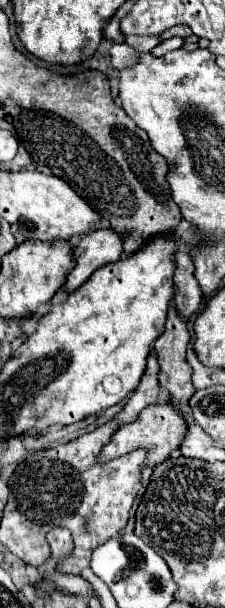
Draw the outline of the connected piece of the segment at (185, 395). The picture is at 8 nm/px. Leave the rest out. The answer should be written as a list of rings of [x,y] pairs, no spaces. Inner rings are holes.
[[[171,307],[165,323],[163,335],[155,341],[155,353],[159,361],[159,385],[169,393],[169,403],[187,407],[189,399],[195,393],[193,387],[193,369],[185,359],[187,343],[191,341],[191,335],[187,331],[187,325],[181,317],[177,317],[177,311]]]

